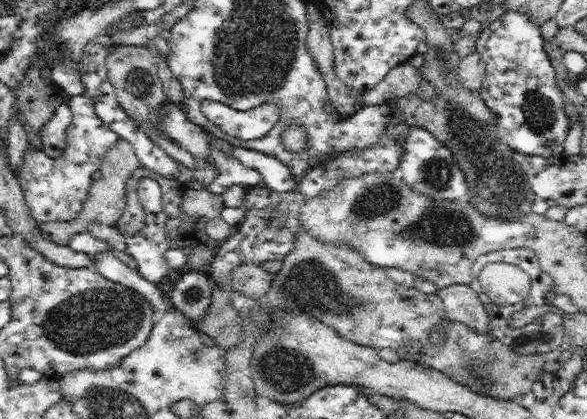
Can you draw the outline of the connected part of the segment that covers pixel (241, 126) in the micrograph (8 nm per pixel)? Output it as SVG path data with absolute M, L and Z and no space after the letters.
M204 100L201 105L208 120L221 127L224 133L239 138L243 143L261 139L272 131L280 120L280 107L275 101L262 103L247 111L236 110L212 100Z

